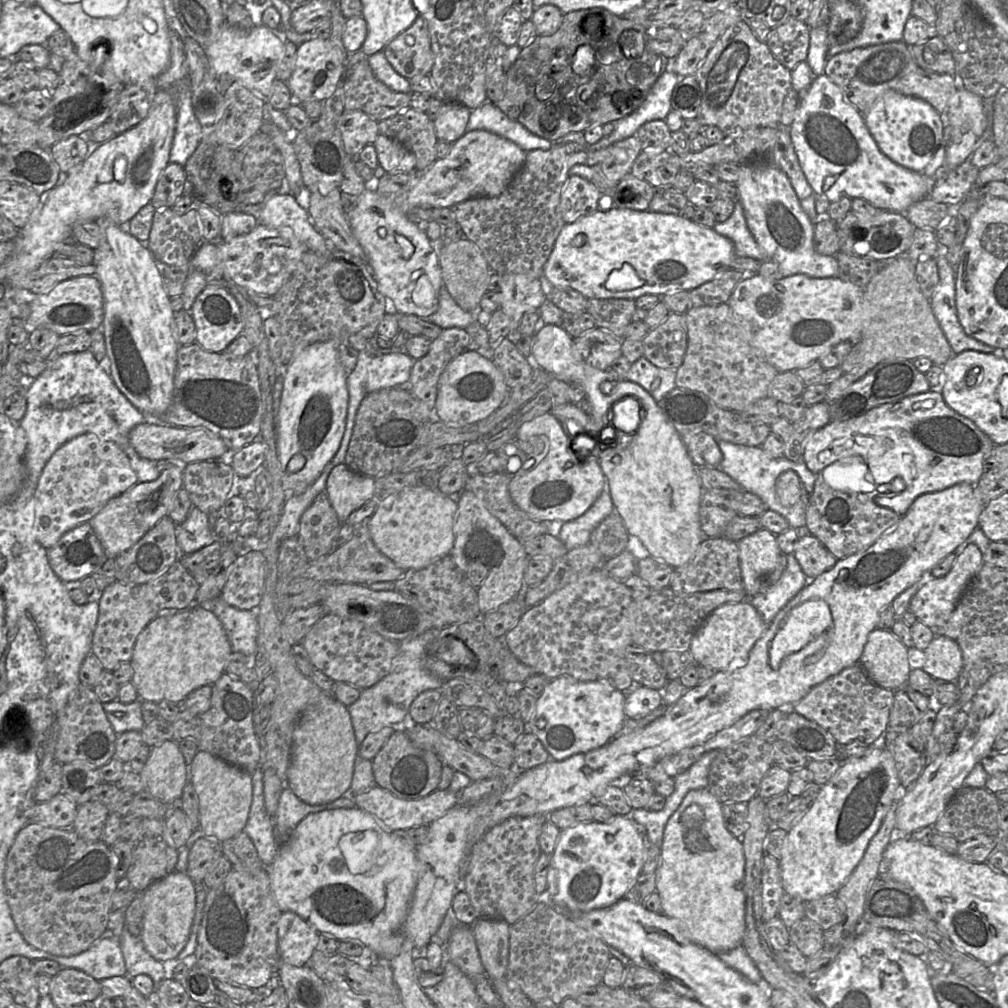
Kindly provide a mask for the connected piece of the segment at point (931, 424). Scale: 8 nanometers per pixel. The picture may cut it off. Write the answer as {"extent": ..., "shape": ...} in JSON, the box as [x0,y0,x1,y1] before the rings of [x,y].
{"extent":[802,391,995,515],"shape":[[[928,391],[908,396],[895,403],[887,403],[870,409],[862,416],[846,421],[830,421],[817,430],[806,442],[802,459],[814,474],[822,472],[830,464],[850,456],[860,456],[869,467],[877,484],[886,484],[902,478],[905,489],[899,493],[882,493],[876,503],[904,515],[913,502],[925,493],[944,490],[958,483],[976,485],[984,474],[984,462],[995,443],[973,421],[950,408],[941,393]]]}

